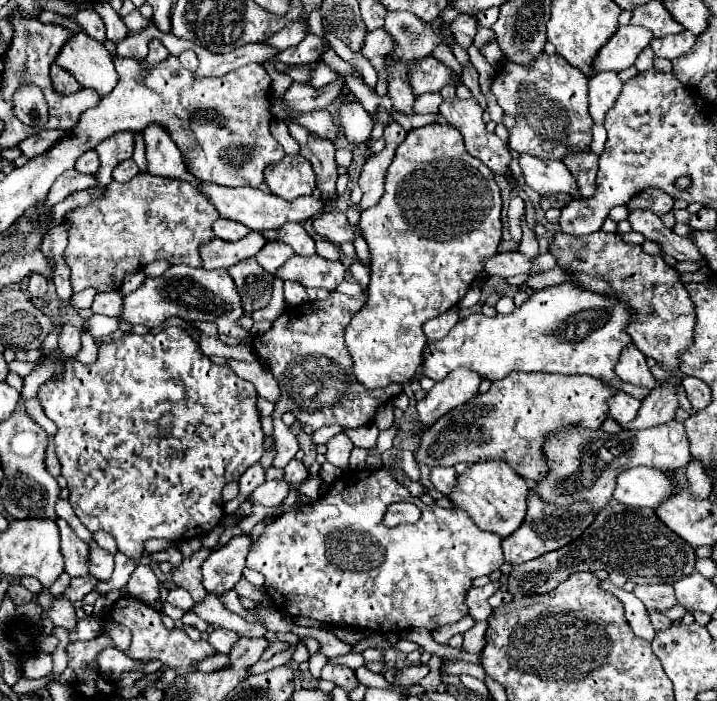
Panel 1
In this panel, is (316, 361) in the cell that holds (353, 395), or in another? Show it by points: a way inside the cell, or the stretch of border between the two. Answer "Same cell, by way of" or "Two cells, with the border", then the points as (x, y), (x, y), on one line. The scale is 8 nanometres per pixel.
Same cell, by way of (329, 383)

